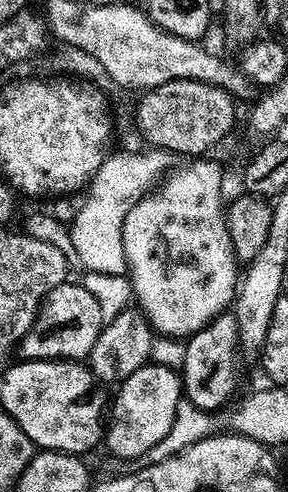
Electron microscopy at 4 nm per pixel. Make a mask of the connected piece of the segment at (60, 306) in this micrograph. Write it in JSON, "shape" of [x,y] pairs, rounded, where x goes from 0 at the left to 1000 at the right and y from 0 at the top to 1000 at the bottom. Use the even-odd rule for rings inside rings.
{"shape":[[[229,571],[201,579],[153,608],[139,632],[125,638],[118,661],[69,691],[63,713],[87,732],[205,730],[212,734],[292,734],[326,709],[326,693],[340,693],[347,667],[361,663],[354,628],[326,604],[274,573]]]}

